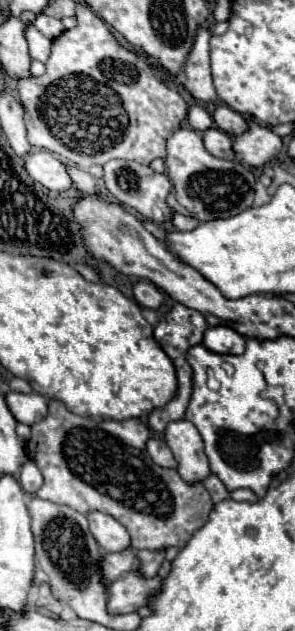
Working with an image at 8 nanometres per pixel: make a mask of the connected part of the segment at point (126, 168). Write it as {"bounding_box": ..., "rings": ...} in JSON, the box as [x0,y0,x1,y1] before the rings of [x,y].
{"bounding_box":[104,159,170,223],"rings":[[[114,159],[104,165],[104,183],[108,191],[124,205],[136,209],[144,219],[150,219],[154,223],[166,223],[170,221],[170,209],[166,205],[166,195],[170,193],[170,181],[164,173],[152,171],[148,165],[140,165],[136,161],[122,161]]]}

